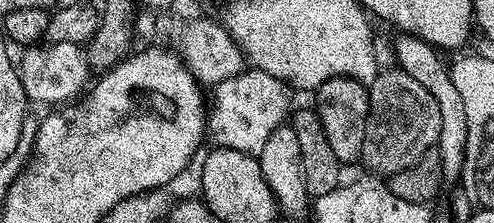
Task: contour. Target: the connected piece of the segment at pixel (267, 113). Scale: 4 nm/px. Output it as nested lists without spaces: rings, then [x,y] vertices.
[[[245,70],[236,77],[227,78],[210,92],[210,107],[206,112],[207,139],[212,139],[211,143],[217,148],[259,157],[262,146],[266,146],[266,138],[289,119],[288,92],[287,83],[259,70]]]

